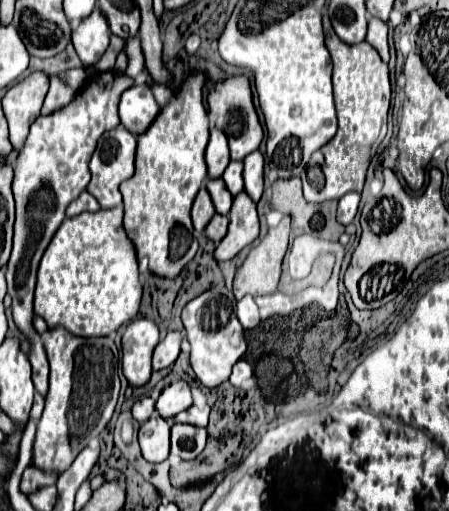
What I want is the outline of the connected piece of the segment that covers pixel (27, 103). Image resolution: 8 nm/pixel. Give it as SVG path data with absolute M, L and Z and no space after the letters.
M33 73L21 83L13 85L3 97L3 113L9 123L9 141L15 151L21 151L31 123L41 115L41 105L49 89L45 73Z

